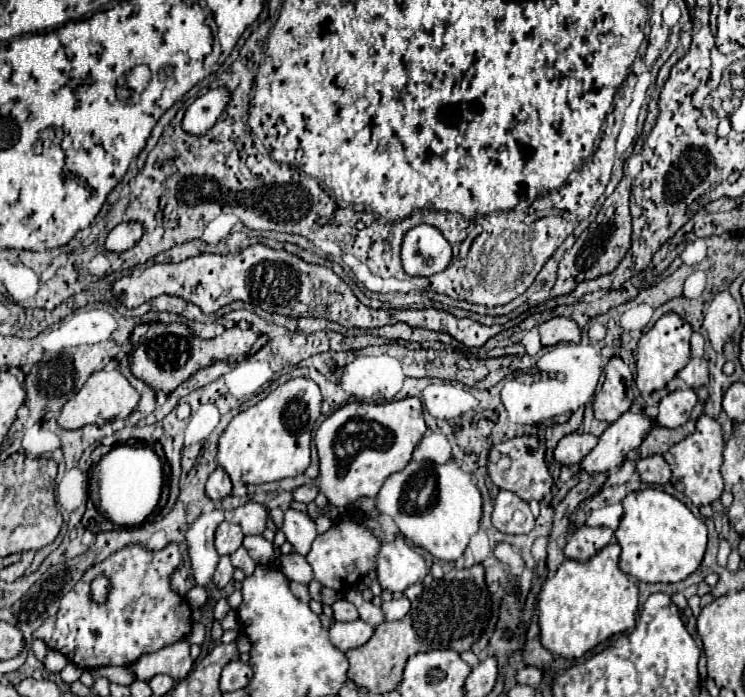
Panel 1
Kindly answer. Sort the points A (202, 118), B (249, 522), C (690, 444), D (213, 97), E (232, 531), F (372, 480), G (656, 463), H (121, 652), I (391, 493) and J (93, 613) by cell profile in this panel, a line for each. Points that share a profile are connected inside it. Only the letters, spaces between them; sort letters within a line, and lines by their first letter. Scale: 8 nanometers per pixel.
A D
B
C
E
F
G
H J
I

